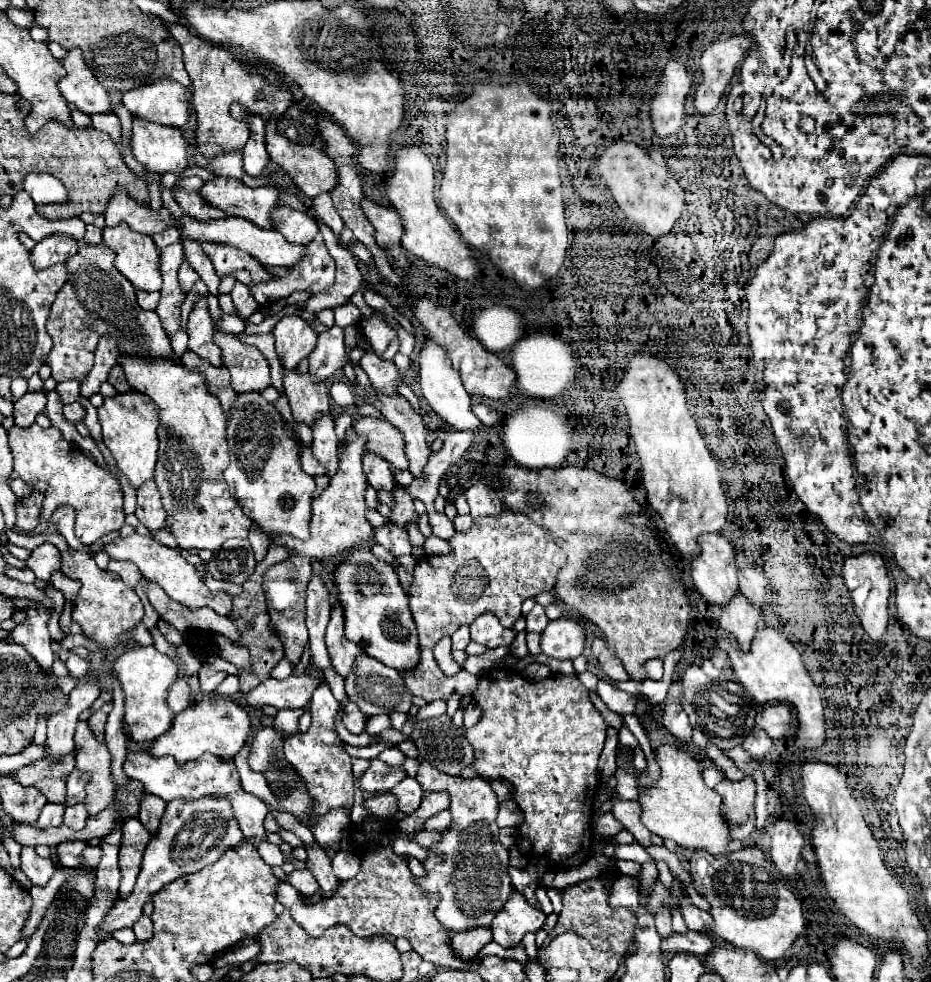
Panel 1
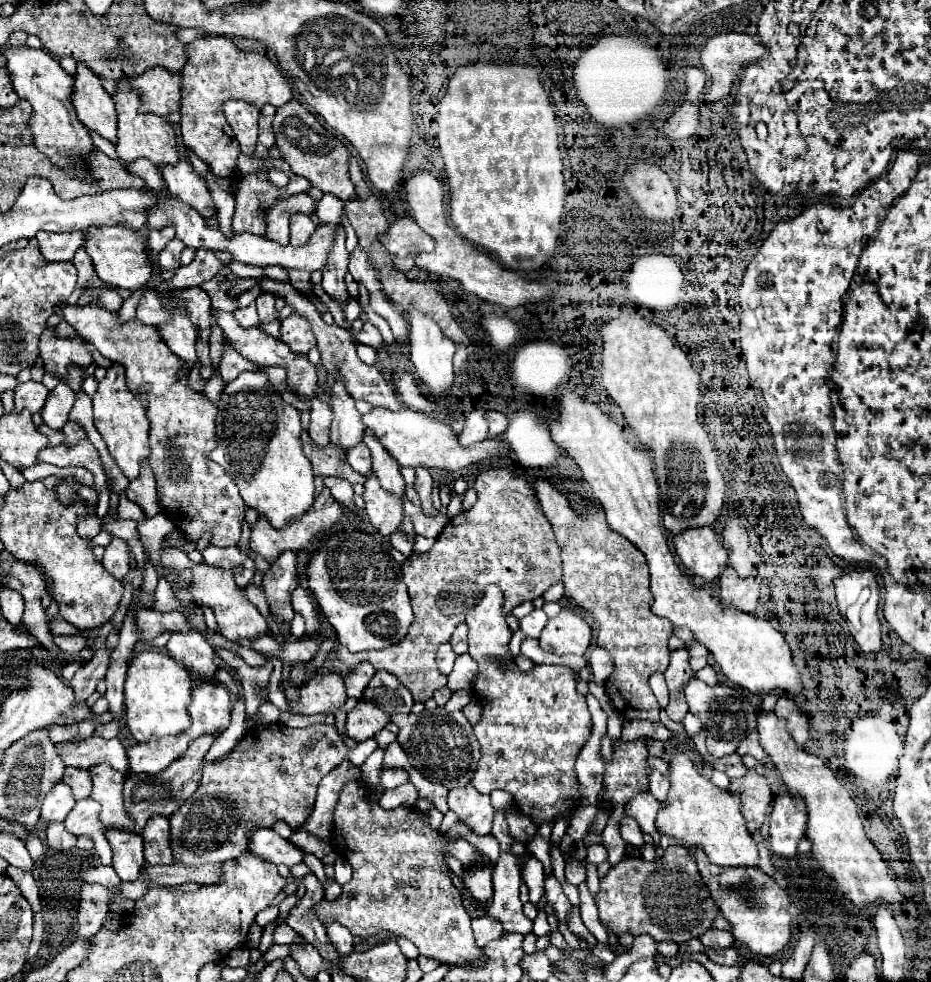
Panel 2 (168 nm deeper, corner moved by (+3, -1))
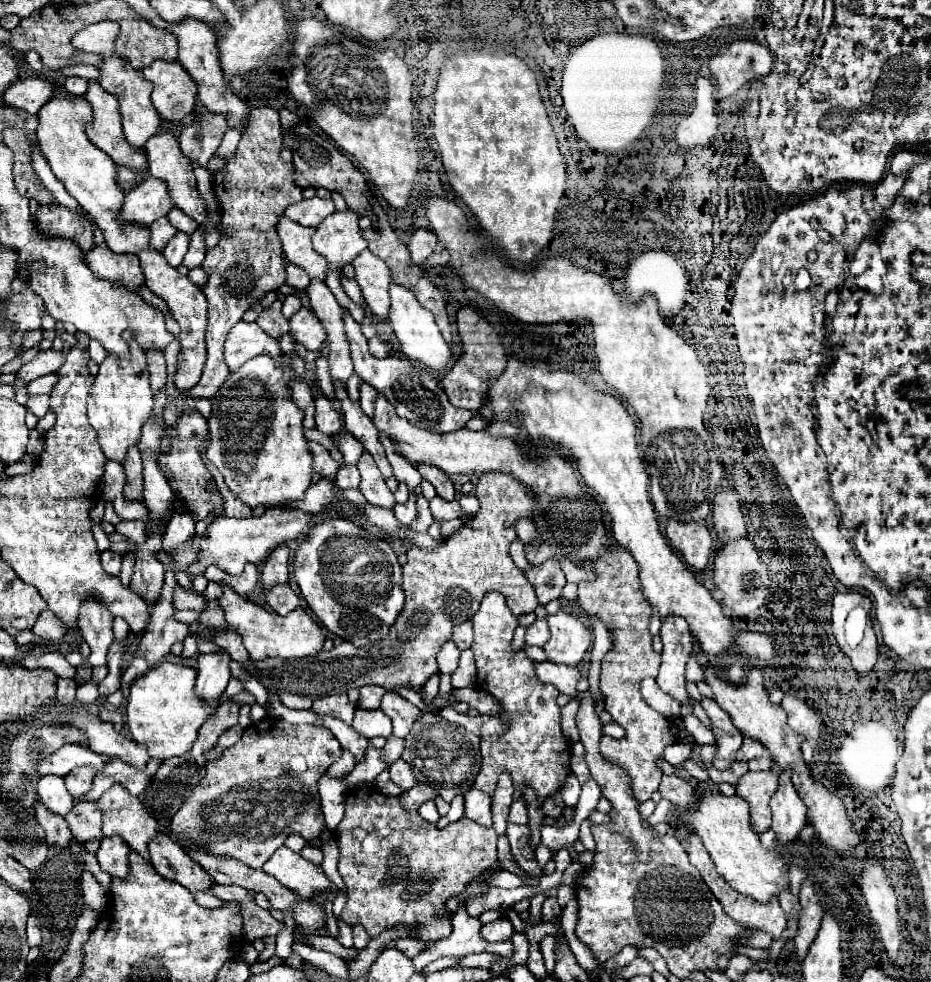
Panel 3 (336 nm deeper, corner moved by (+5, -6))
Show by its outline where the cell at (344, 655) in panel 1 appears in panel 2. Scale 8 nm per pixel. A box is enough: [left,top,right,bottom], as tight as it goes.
[344,662,374,698]

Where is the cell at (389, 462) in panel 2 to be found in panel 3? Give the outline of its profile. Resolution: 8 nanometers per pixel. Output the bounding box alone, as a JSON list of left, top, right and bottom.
[332,381,392,477]

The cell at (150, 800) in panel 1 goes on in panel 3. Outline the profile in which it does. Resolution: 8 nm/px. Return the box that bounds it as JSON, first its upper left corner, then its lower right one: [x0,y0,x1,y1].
[150,833,214,893]

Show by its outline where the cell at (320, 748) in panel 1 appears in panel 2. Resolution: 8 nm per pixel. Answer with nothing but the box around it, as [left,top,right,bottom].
[312,782,486,966]

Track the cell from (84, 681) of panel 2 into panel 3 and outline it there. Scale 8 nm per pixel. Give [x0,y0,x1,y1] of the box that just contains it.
[78,597,114,665]

